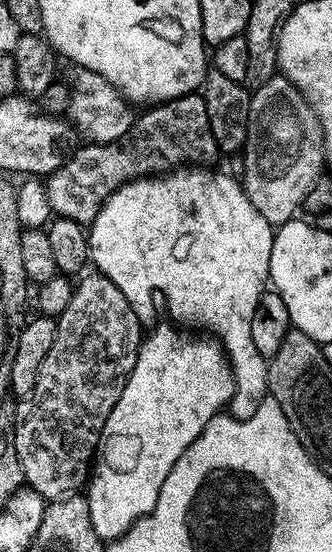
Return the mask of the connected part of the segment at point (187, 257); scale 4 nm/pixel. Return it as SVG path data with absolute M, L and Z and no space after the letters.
M184 166L182 168L176 168L166 174L145 176L141 180L130 180L128 184L121 185L118 190L103 203L101 210L97 214L97 218L89 226L89 260L99 272L106 275L110 282L113 282L113 284L121 290L121 293L125 294L125 298L129 300L134 314L137 314L137 318L143 326L151 326L156 323L155 295L160 292L160 294L163 295L164 302L167 303L167 312L172 316L170 319L174 321L176 325L186 326L191 330L202 330L222 344L224 352L227 353L227 361L231 363L231 368L235 371L235 393L229 405L229 412L235 419L244 420L253 415L264 396L268 395L267 365L269 360L268 357L263 356L257 351L257 345L253 342L252 332L253 314L257 311L257 302L269 288L269 277L271 275L271 271L269 270L269 254L273 250L275 233L273 231L273 225L265 218L261 218L257 206L253 206L253 202L249 202L249 198L243 192L242 183L240 183L236 177L234 180L233 177L226 176L223 172L211 171L215 170L207 166Z

